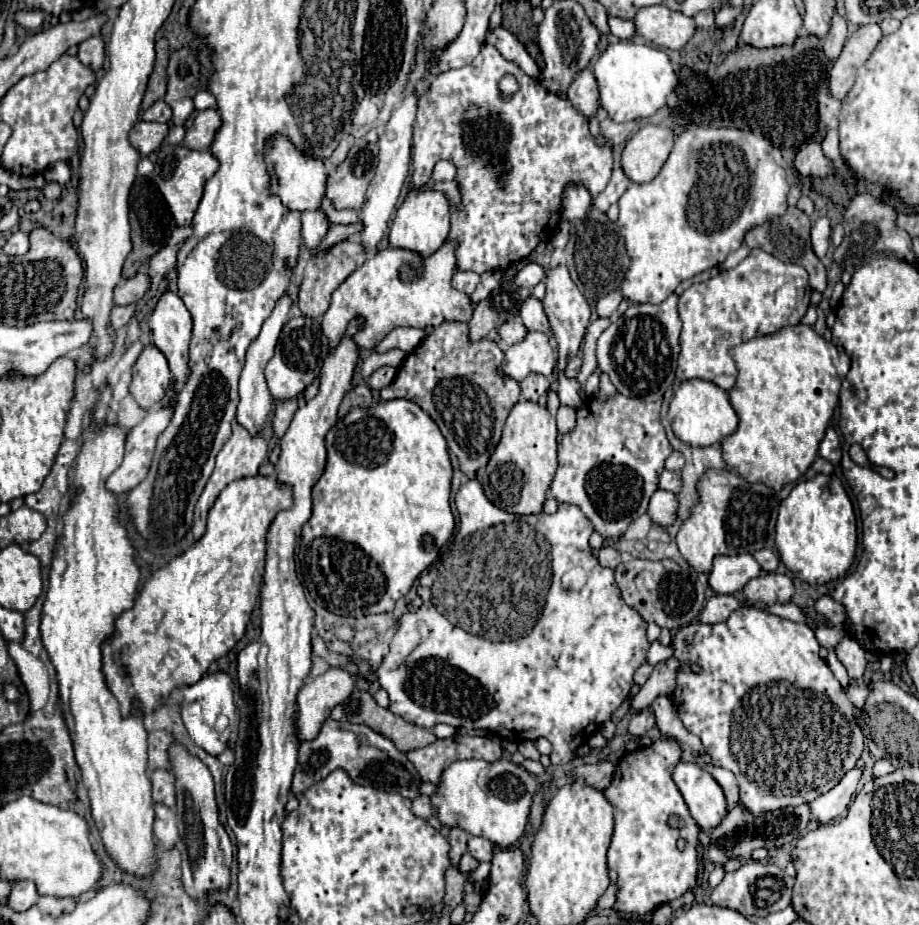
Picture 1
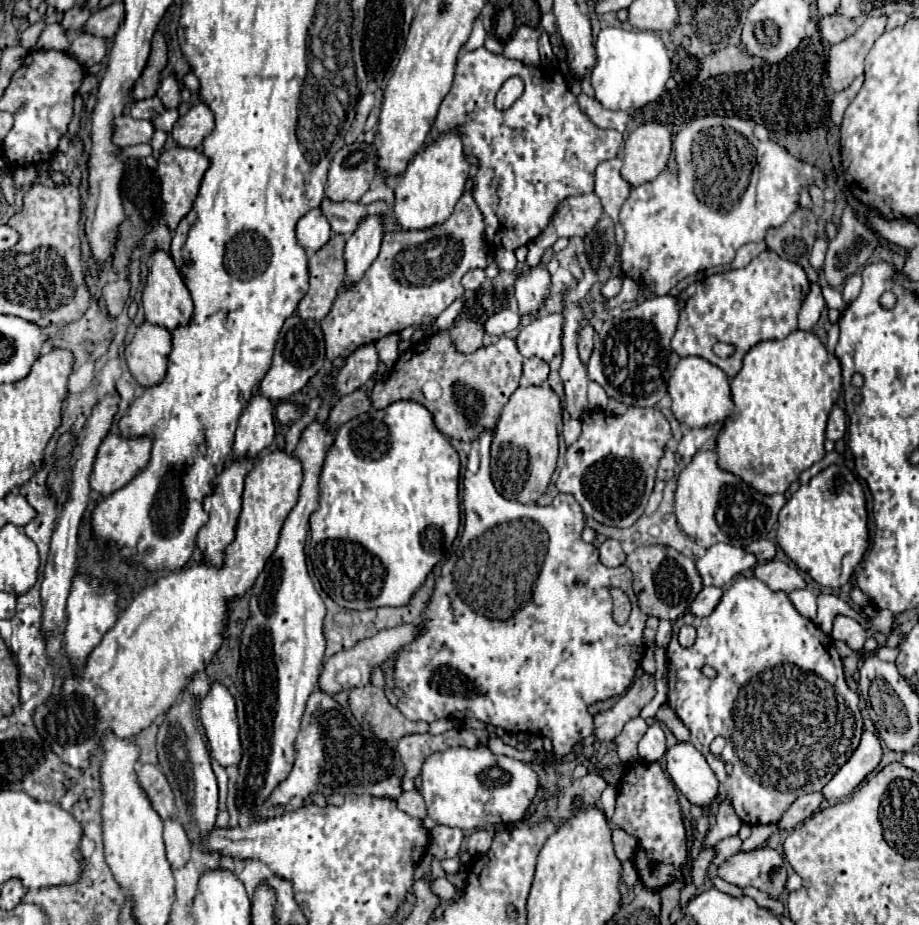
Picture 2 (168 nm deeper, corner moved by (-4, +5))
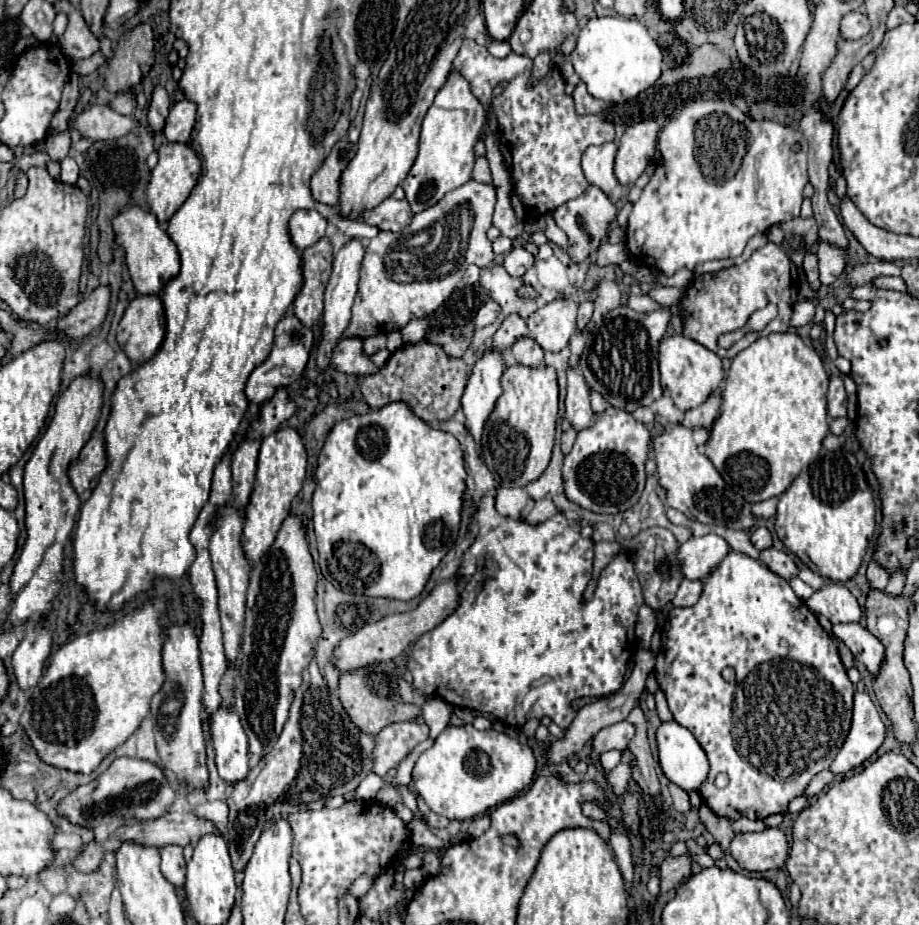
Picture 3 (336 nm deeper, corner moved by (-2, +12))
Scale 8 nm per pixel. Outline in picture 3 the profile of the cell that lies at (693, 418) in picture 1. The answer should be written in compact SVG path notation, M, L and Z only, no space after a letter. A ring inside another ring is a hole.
M674 334L662 338L658 346L658 360L660 360L660 380L664 396L670 396L680 410L690 410L702 404L724 380L720 358L712 350L704 348L702 344L694 342L688 336Z

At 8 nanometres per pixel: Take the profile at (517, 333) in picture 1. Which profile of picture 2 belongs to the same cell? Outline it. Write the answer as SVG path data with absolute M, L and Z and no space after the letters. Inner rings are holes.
M510 286L506 289L508 293L508 307L496 315L492 315L484 327L486 327L486 333L488 335L496 335L496 337L502 337L504 333L510 333L514 331L518 325L520 325L520 314L518 310L518 304L514 295L514 287Z

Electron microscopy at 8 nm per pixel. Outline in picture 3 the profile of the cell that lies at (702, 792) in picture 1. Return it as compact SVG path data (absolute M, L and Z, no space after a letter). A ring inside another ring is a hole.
M662 722L656 730L660 768L666 778L682 790L698 790L706 780L706 754L692 736L692 732L678 722Z

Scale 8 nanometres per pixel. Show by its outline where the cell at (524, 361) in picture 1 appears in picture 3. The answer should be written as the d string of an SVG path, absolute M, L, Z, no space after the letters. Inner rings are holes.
M556 298L554 302L538 308L528 318L530 336L548 352L560 352L576 328L578 304L570 298Z

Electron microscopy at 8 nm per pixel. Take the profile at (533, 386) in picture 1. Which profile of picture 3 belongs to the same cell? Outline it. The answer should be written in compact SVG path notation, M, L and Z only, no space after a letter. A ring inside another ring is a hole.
M520 336L512 344L512 356L516 358L518 364L524 364L524 366L540 366L542 360L544 360L544 350L540 348L540 344L534 338Z

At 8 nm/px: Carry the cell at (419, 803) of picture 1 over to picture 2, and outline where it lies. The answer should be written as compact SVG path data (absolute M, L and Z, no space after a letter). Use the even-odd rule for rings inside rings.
M412 789L412 791L408 791L408 793L402 793L402 795L398 797L398 807L400 807L404 813L412 815L412 817L418 817L418 819L424 819L424 817L426 817L424 799L422 799L422 795L418 793L418 789Z

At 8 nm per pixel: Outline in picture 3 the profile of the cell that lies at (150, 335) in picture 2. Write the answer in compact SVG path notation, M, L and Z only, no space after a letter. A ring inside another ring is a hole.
M158 294L136 296L130 300L116 332L120 348L134 364L146 362L164 338L164 310Z

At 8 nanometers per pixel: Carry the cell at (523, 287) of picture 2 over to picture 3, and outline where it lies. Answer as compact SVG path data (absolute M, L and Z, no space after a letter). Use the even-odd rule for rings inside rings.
M514 246L504 256L504 268L510 276L522 276L534 264L534 256L524 246Z

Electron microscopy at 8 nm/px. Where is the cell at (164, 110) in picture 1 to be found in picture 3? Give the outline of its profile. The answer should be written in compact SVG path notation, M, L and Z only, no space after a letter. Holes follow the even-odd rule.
M120 92L120 94L116 94L114 104L110 102L110 106L114 106L114 110L116 110L118 114L132 116L132 114L134 114L134 110L136 110L136 100L134 100L134 94L124 94L124 92Z

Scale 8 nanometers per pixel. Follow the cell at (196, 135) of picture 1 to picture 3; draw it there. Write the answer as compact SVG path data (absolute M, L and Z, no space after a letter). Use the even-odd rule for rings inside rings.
M180 100L170 108L170 114L164 126L164 136L168 138L168 142L188 142L194 122L196 122L194 102Z

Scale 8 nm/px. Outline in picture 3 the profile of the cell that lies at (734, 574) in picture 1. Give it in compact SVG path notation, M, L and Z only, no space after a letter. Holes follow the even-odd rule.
M706 534L706 536L692 536L686 542L678 544L678 560L680 560L680 570L686 578L690 580L702 580L722 558L730 552L730 546L724 538L716 534Z

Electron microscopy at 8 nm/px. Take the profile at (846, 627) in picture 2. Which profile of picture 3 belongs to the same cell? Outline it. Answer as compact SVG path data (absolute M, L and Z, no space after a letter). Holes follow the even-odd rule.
M826 582L820 590L816 590L808 600L806 606L814 614L826 616L832 624L846 624L860 620L860 606L850 590L838 582Z

